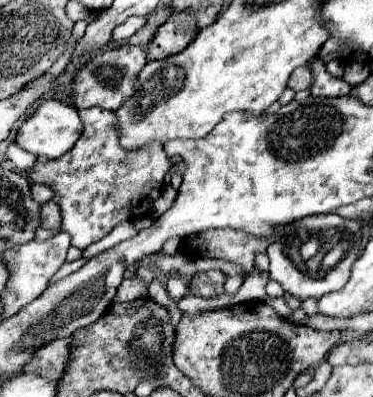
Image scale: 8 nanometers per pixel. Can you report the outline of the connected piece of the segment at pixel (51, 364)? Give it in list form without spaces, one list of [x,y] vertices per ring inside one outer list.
[[[72,335],[66,339],[56,339],[54,343],[46,343],[46,347],[34,351],[34,359],[30,359],[30,363],[26,363],[24,373],[36,373],[46,379],[60,379],[64,375],[66,361],[70,359],[70,353],[72,353]]]

